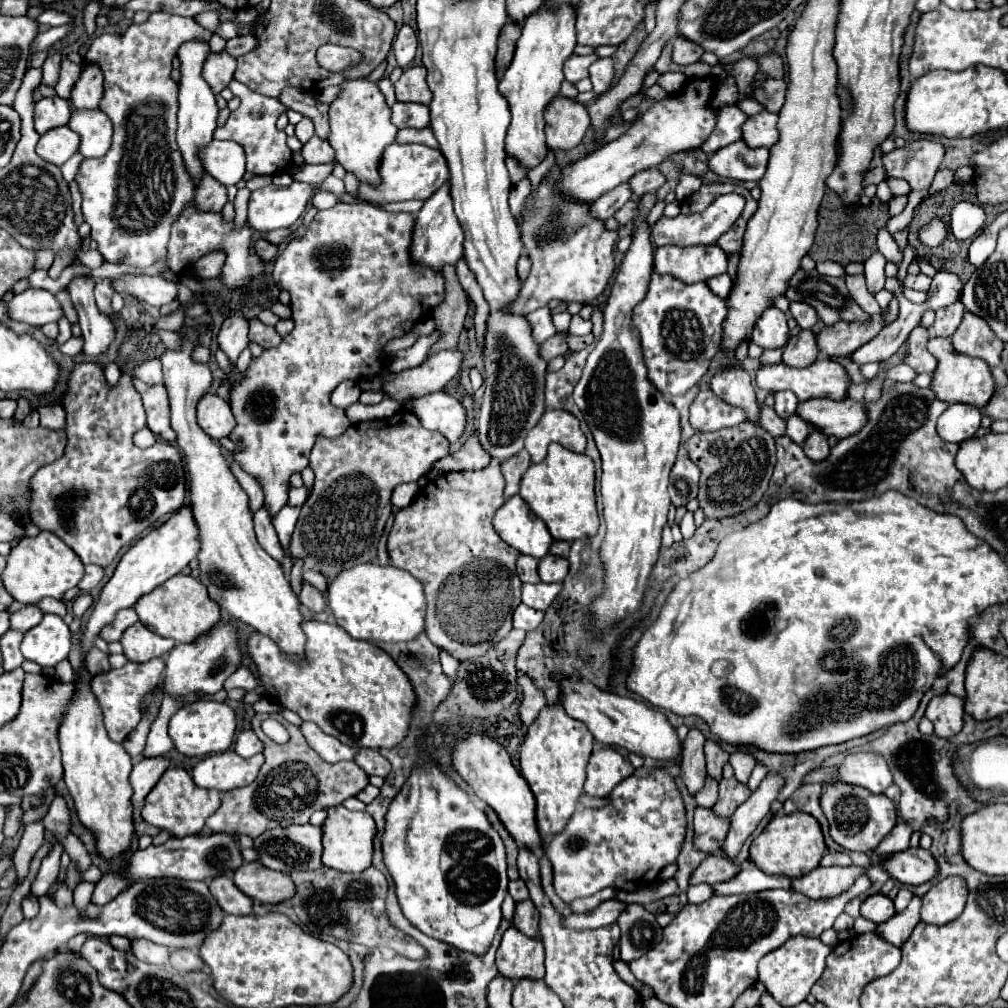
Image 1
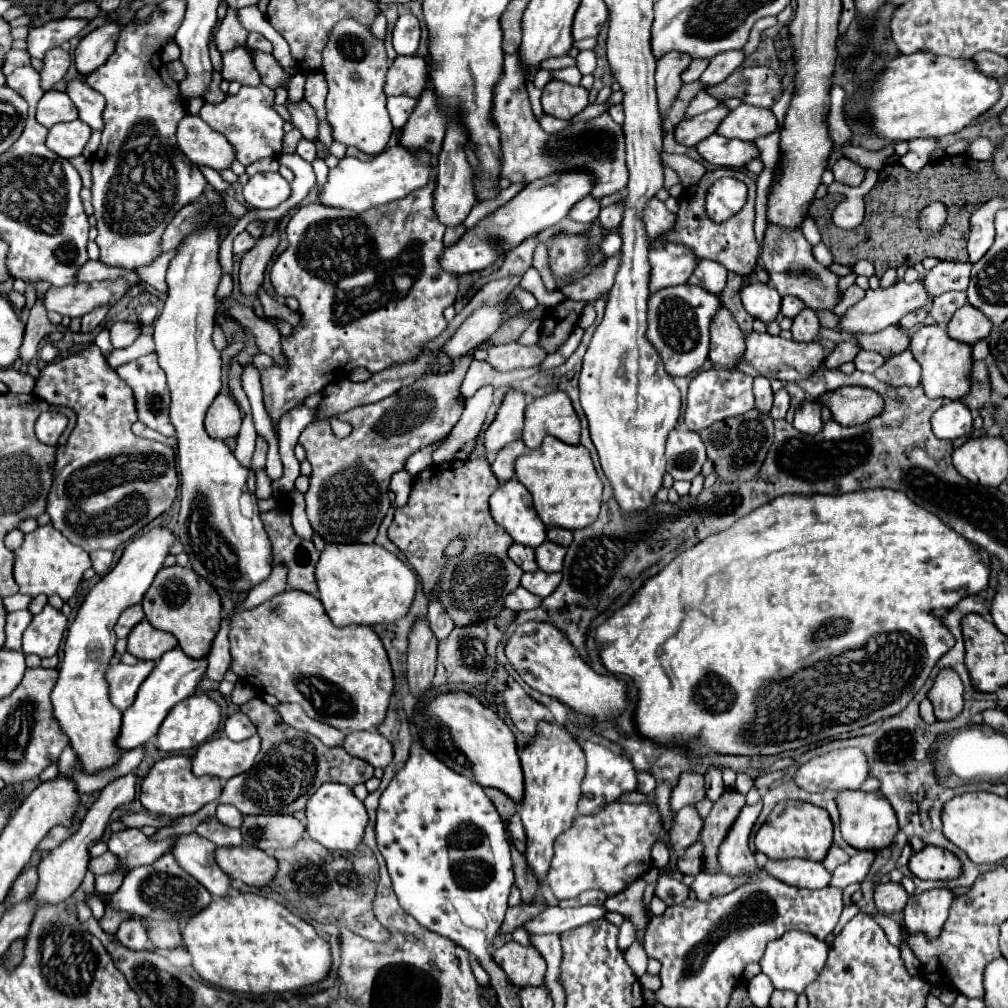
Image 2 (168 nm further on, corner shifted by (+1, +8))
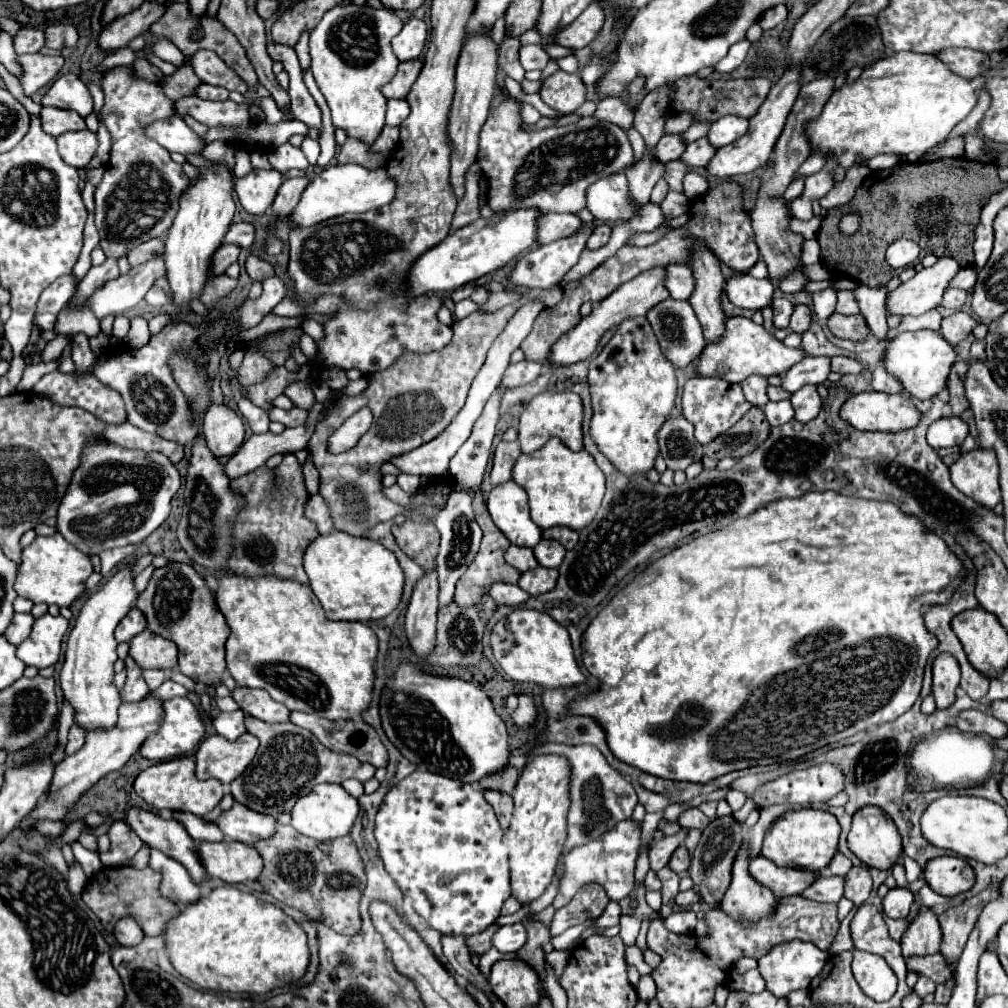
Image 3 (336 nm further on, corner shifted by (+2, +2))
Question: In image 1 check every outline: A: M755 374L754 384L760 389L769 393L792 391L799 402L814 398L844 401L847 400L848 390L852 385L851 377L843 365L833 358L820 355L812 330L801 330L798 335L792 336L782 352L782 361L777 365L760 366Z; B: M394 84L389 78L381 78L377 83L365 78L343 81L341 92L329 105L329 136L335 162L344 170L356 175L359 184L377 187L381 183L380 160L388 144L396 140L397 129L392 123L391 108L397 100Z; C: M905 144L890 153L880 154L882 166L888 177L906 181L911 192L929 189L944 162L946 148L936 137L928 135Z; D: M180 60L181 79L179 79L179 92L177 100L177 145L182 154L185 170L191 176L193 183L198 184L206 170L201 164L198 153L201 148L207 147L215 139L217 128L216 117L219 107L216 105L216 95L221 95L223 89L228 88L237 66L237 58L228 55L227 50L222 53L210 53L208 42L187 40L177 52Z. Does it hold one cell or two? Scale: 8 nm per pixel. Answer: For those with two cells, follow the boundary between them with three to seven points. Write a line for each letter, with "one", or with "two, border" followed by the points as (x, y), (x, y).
A: two, border (820, 356), (802, 368), (788, 366), (781, 362)
B: two, border (377, 83), (385, 101), (391, 107)
C: one
D: two, border (209, 52), (201, 67), (200, 75), (215, 96)

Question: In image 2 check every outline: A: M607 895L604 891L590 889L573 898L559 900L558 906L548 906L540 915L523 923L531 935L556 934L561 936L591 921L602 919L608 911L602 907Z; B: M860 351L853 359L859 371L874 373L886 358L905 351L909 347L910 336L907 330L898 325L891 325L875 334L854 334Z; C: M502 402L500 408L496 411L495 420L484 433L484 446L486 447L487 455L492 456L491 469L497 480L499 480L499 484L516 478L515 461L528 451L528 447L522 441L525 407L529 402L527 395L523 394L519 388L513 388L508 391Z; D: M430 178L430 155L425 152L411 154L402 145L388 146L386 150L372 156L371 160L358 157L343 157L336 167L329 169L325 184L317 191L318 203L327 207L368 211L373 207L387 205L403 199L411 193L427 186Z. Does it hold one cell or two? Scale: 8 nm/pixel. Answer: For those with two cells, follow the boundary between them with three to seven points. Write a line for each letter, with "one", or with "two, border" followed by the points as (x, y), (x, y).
A: two, border (601, 905), (579, 905), (558, 906)
B: two, border (860, 350), (872, 350), (885, 358)
C: two, border (521, 438), (516, 438), (507, 443), (492, 456)
D: one

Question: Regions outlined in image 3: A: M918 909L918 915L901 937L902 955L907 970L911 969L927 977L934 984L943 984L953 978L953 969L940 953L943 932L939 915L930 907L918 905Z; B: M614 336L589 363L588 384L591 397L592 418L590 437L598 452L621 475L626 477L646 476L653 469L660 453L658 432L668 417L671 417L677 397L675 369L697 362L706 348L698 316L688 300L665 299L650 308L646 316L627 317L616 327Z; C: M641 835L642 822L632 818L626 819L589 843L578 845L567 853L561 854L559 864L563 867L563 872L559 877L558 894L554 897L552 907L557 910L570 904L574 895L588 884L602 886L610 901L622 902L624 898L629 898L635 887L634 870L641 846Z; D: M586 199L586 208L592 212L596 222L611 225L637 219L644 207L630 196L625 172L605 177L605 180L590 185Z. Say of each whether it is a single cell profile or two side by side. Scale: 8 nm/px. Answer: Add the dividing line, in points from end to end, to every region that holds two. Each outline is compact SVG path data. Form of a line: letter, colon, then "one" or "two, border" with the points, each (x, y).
A: two, border (939, 952), (907, 956), (905, 958)
B: two, border (645, 316), (661, 353), (675, 368)
C: one
D: one

